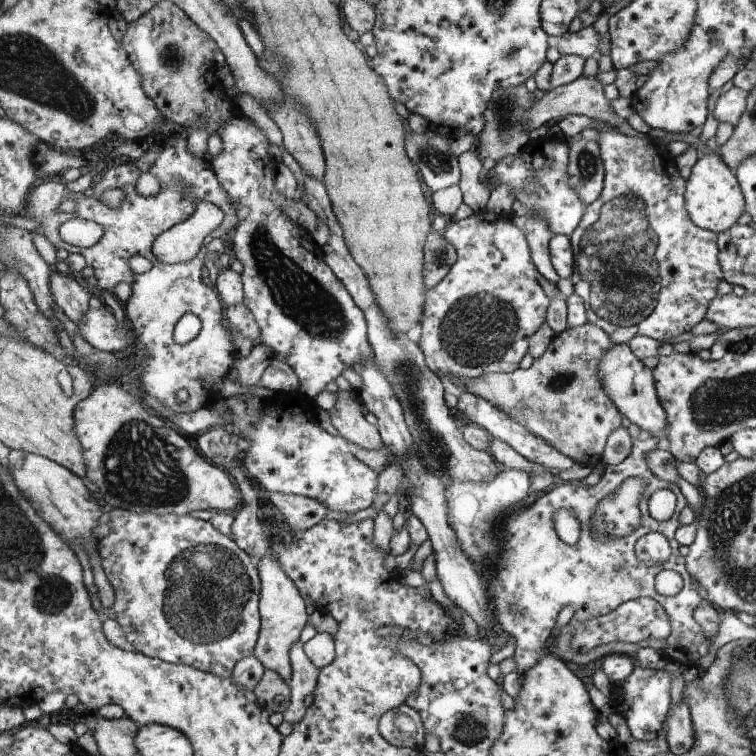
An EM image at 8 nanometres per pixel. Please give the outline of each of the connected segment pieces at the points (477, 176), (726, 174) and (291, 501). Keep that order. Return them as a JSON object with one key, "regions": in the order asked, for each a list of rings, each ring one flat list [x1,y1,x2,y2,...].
{"regions":[[[477,149,465,152,459,157,462,171,462,182,459,185,464,195,464,203,474,213,484,212,490,200,489,191,481,184,485,162]],[[719,150,703,156,692,168,687,181,686,204,690,218,700,228,711,232,726,232,737,225,746,212,746,198,735,172,721,159]],[[285,493,264,494,267,501,286,517,286,522,295,532,304,531,319,524,330,508,314,498]]]}

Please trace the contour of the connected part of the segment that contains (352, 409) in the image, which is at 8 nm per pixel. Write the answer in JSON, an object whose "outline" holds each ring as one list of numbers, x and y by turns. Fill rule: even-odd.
{"outline":[[354,390,340,394,335,408,327,410,329,419,337,434,346,438,351,445,359,445,367,450,384,446,380,430,367,422,363,408,365,405]]}

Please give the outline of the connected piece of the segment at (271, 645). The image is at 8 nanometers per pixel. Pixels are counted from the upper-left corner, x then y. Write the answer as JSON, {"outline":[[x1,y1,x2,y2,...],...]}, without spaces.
{"outline":[[269,553,260,560,259,570,262,578,262,599,260,612,262,614,262,631,254,652,266,669,277,671,285,680,291,678,290,652,293,644,299,643,303,628,309,623,305,598,301,597,295,581,285,572,273,554]]}

